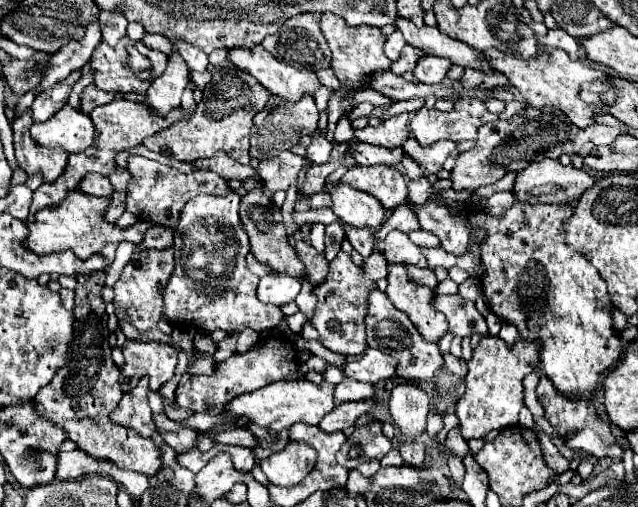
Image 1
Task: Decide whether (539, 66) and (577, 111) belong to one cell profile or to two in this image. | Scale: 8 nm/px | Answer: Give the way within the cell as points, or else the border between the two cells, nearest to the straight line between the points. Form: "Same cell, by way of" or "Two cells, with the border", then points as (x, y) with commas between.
Same cell, by way of (549, 73)

